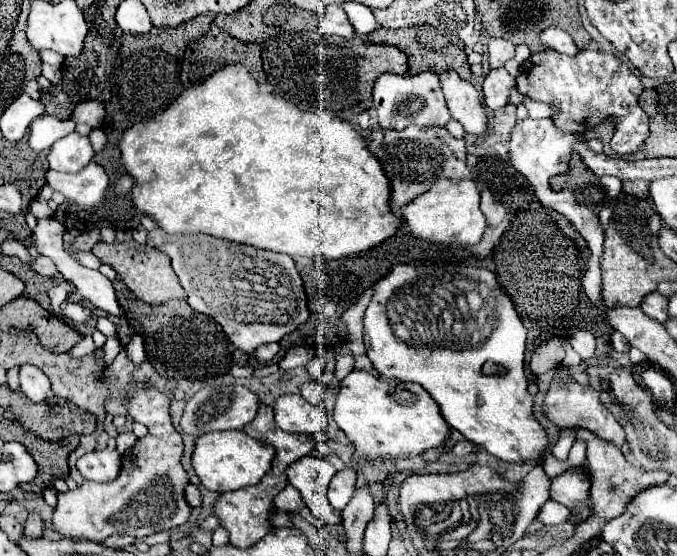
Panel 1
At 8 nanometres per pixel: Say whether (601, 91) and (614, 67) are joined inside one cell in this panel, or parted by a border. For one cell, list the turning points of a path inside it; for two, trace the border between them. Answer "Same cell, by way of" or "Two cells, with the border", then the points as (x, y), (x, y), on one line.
Same cell, by way of (609, 72)

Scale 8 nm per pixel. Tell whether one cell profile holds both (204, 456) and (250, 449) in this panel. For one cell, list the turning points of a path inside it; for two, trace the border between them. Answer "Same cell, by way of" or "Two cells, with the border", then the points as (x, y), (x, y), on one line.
Same cell, by way of (227, 449)

